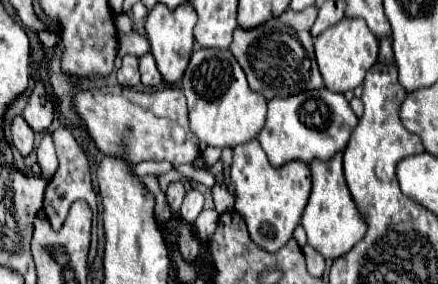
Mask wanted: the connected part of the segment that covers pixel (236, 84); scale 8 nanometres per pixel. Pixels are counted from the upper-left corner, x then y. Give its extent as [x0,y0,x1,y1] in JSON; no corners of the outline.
[182,49,266,147]

